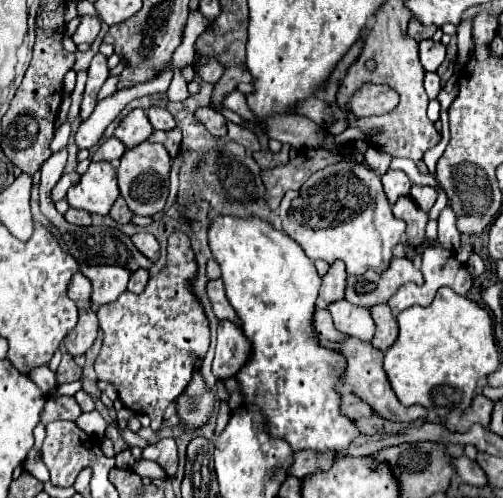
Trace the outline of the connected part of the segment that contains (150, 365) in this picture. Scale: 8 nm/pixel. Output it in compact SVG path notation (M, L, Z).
M174 231L168 237L168 255L166 267L156 275L150 277L146 289L140 295L122 293L116 301L106 303L98 309L100 329L104 331L104 345L96 359L96 375L100 381L108 381L116 387L120 401L124 407L132 409L134 413L144 413L150 417L150 429L158 431L162 425L164 409L186 389L190 383L190 373L194 369L194 357L202 357L210 345L210 329L204 309L198 297L192 291L192 283L196 279L198 265L194 259L194 251L190 247L190 239L184 231Z

